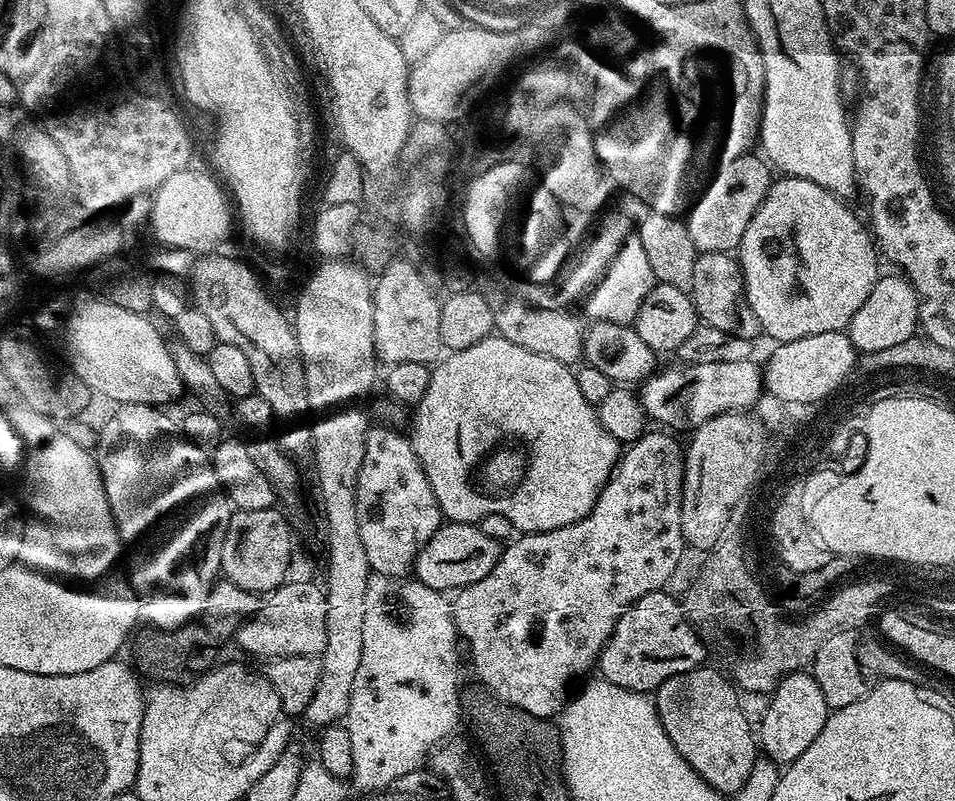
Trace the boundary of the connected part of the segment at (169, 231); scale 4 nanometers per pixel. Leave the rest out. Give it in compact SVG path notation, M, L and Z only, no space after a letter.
M189 166L178 174L170 174L170 178L166 178L166 182L162 182L162 186L156 189L151 199L150 229L163 247L212 254L231 234L234 208L229 193L225 185L209 172L199 172L196 166Z

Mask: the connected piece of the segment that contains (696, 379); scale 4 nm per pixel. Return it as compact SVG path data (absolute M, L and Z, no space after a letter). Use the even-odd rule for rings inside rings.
M755 359L742 362L702 362L681 364L672 362L669 368L661 367L639 385L638 395L644 414L649 421L668 430L688 428L694 430L723 412L742 412L751 409L751 404L765 391L764 373Z

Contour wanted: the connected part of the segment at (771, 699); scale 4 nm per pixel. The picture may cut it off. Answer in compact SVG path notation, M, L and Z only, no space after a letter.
M811 671L792 672L783 676L775 690L767 697L768 705L764 708L764 717L758 724L758 744L766 751L767 759L778 766L793 764L800 757L802 750L818 738L822 726L827 722L830 709L826 698L822 698L822 690L818 690L818 682Z

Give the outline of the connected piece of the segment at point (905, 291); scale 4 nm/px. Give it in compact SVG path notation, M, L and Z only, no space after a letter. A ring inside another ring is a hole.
M881 275L870 290L866 302L858 306L858 314L848 323L846 335L852 339L857 353L877 352L898 346L898 342L906 342L906 338L917 335L920 328L920 305L922 303L916 294L916 287L903 275Z

